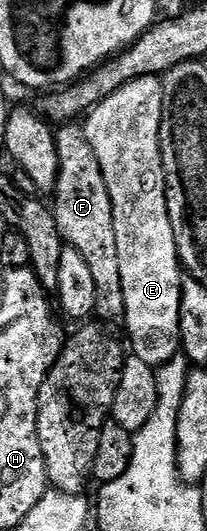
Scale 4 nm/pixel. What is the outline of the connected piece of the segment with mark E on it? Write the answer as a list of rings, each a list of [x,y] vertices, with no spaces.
[[[145,76],[139,80],[135,80],[132,84],[126,84],[125,87],[119,88],[117,92],[114,92],[109,99],[102,101],[99,105],[96,105],[91,112],[86,116],[83,125],[83,130],[86,138],[89,139],[90,146],[93,147],[93,151],[97,155],[97,159],[101,163],[101,171],[105,175],[105,183],[109,195],[111,196],[111,202],[115,208],[116,218],[121,222],[123,230],[119,232],[119,249],[118,257],[121,259],[121,277],[122,283],[125,287],[125,305],[127,311],[125,314],[125,322],[127,321],[127,329],[131,332],[131,345],[133,348],[134,356],[140,357],[146,365],[152,367],[160,367],[166,364],[167,361],[173,359],[173,357],[180,352],[181,342],[179,340],[179,320],[181,319],[181,291],[185,284],[185,277],[183,274],[183,267],[179,260],[179,246],[178,246],[178,234],[177,225],[172,213],[171,206],[167,197],[167,177],[166,166],[163,164],[163,155],[165,152],[164,146],[159,145],[160,139],[163,139],[163,128],[165,125],[166,114],[166,93],[163,89],[163,82],[159,77]]]

